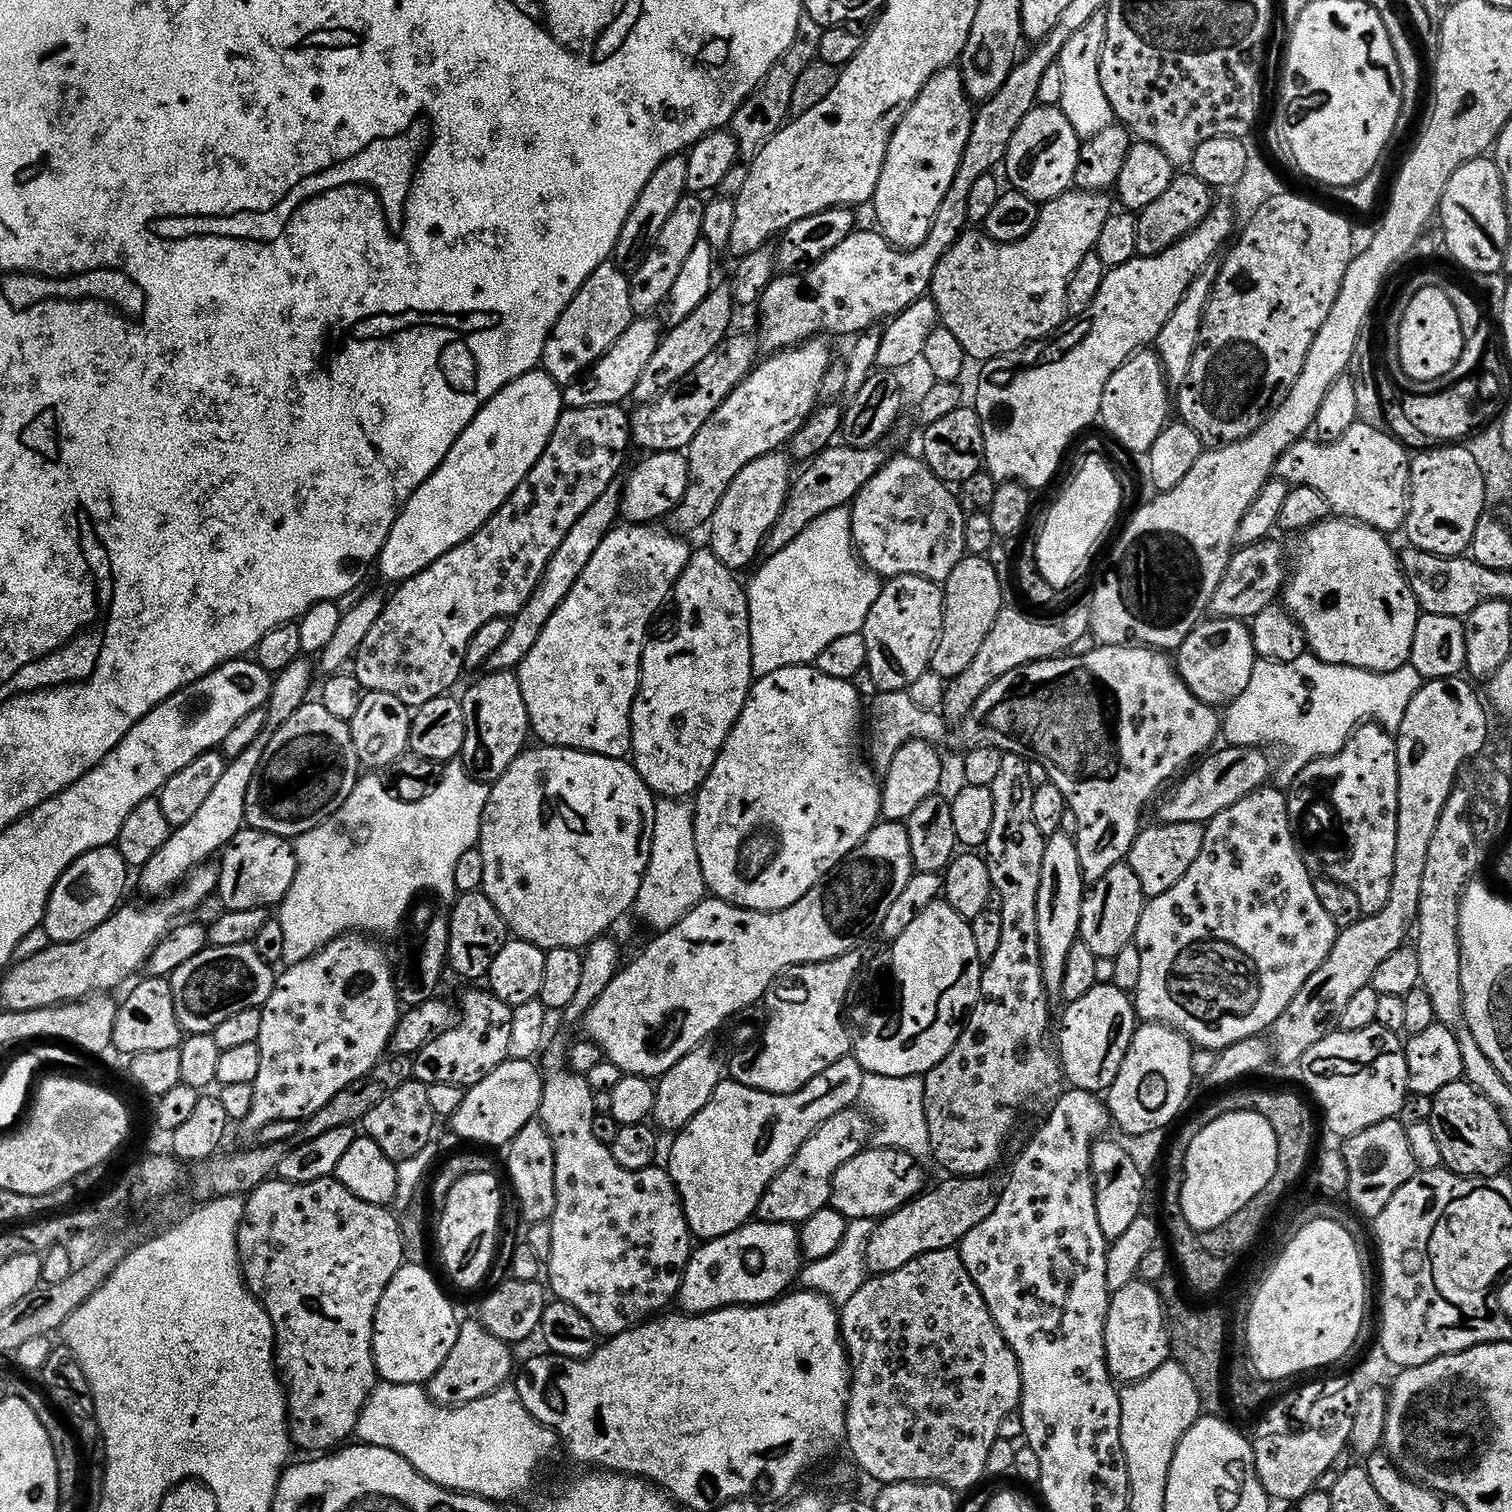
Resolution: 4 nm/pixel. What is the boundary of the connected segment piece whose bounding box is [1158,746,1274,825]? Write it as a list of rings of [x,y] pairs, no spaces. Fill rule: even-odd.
[[[1224,746],[1221,752],[1216,750],[1205,755],[1179,781],[1181,784],[1177,786],[1176,793],[1161,806],[1160,817],[1158,817],[1159,823],[1194,822],[1195,824],[1207,825],[1209,820],[1214,819],[1218,814],[1222,814],[1222,810],[1234,806],[1240,800],[1245,800],[1252,792],[1257,792],[1259,788],[1265,787],[1271,781],[1268,780],[1271,776],[1273,779],[1274,764],[1272,768],[1272,764],[1264,752],[1267,751],[1263,747],[1237,748],[1235,746]]]

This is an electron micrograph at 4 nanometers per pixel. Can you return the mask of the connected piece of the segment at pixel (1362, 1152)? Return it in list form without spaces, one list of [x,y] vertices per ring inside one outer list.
[[[1399,1119],[1378,1122],[1378,1126],[1370,1126],[1370,1130],[1362,1130],[1362,1134],[1347,1137],[1343,1145],[1346,1166],[1350,1170],[1350,1186],[1346,1193],[1349,1200],[1368,1222],[1374,1222],[1386,1210],[1390,1198],[1418,1169],[1414,1162],[1414,1154],[1410,1154],[1410,1138],[1408,1129]]]

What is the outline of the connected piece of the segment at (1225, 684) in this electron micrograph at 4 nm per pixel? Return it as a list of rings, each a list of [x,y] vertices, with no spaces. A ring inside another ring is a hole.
[[[1209,618],[1200,631],[1193,630],[1178,651],[1180,679],[1197,700],[1213,706],[1227,706],[1236,700],[1250,686],[1257,663],[1249,629],[1231,618]]]

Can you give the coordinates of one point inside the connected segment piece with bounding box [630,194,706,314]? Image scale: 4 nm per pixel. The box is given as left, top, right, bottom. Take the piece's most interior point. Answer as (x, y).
(653, 283)

